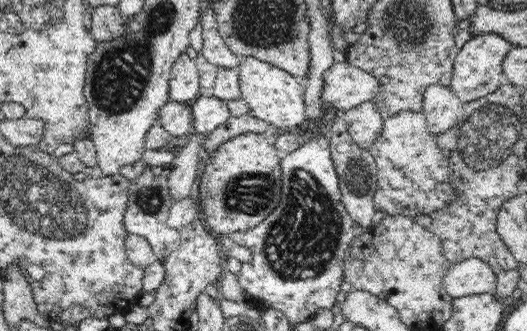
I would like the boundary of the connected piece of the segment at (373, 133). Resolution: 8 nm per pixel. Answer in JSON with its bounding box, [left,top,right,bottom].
[344,100,384,150]

